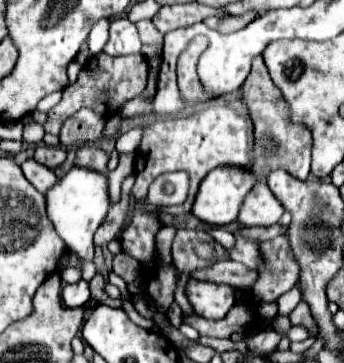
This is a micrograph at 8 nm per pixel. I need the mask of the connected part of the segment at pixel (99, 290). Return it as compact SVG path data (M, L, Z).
M97 272L93 276L93 280L89 282L91 286L91 298L99 300L101 304L109 304L109 306L121 306L121 300L111 300L107 294L105 294L105 278Z

